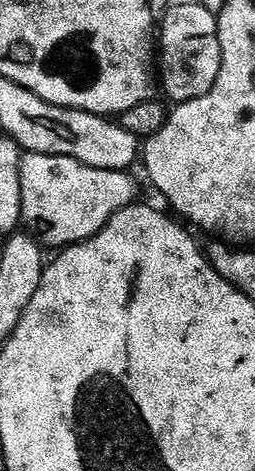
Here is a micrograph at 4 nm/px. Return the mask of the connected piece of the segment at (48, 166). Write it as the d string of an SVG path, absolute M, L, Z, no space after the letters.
M32 154L22 155L19 171L21 172L21 212L22 221L27 222L26 229L40 243L48 247L66 248L76 242L85 242L106 226L108 220L136 201L135 182L123 168L93 168L85 164L79 157L70 158L64 154Z

